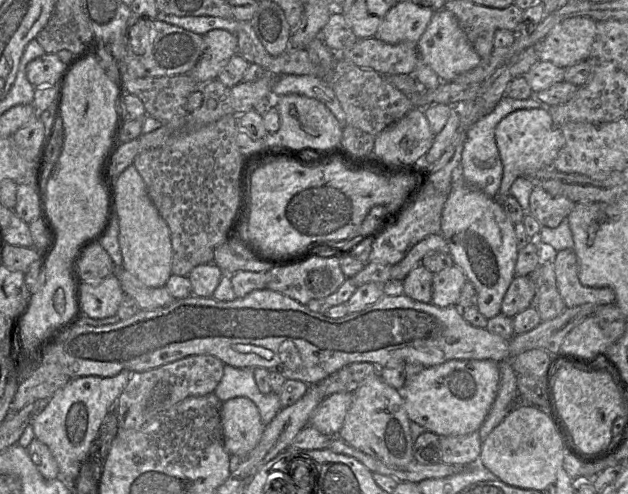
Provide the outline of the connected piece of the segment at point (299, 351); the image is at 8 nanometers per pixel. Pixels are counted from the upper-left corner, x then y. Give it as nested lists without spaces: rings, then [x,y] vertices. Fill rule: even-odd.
[[[258,289],[232,301],[191,294],[176,299],[168,306],[140,310],[132,317],[103,326],[78,325],[78,321],[54,331],[37,353],[38,366],[56,363],[71,379],[82,376],[112,377],[127,369],[144,372],[189,355],[209,354],[224,364],[237,368],[264,367],[275,370],[286,379],[300,380],[315,385],[342,367],[355,362],[368,362],[378,368],[420,363],[425,367],[442,364],[452,359],[490,360],[501,363],[510,360],[509,340],[469,324],[456,306],[438,307],[415,301],[404,293],[385,294],[377,302],[361,311],[341,318],[330,318],[314,312],[306,305],[270,289]]]

